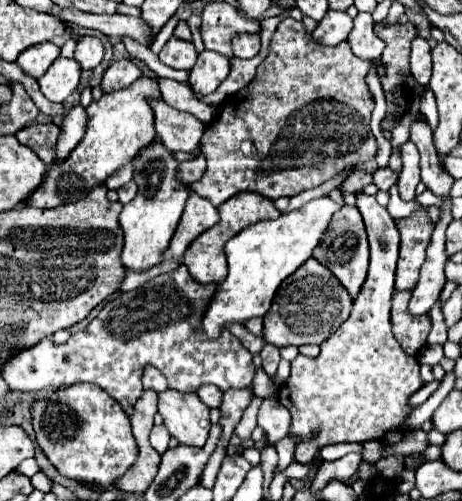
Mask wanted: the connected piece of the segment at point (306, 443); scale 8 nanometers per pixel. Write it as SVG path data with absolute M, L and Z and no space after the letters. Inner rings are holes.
M362 191L356 193L356 207L364 217L368 241L370 241L370 267L368 277L360 289L360 293L354 299L354 307L350 317L344 321L344 325L334 331L322 345L318 357L304 357L298 355L292 361L292 375L288 383L284 383L278 389L278 401L290 411L292 425L288 435L298 437L294 461L302 465L310 465L316 457L316 453L334 443L366 443L366 441L378 441L384 439L390 431L402 431L406 417L412 413L410 397L424 385L420 377L420 363L416 357L410 357L402 351L400 343L396 341L390 325L390 301L394 293L394 275L396 275L396 263L398 263L398 247L400 247L400 235L396 221L390 217L388 209L378 205L376 197L364 195ZM312 431L318 431L316 437L312 437Z

